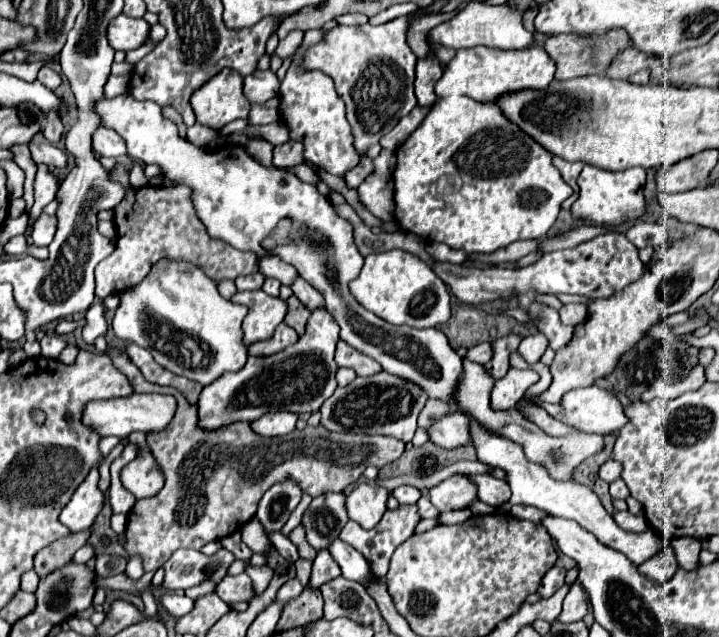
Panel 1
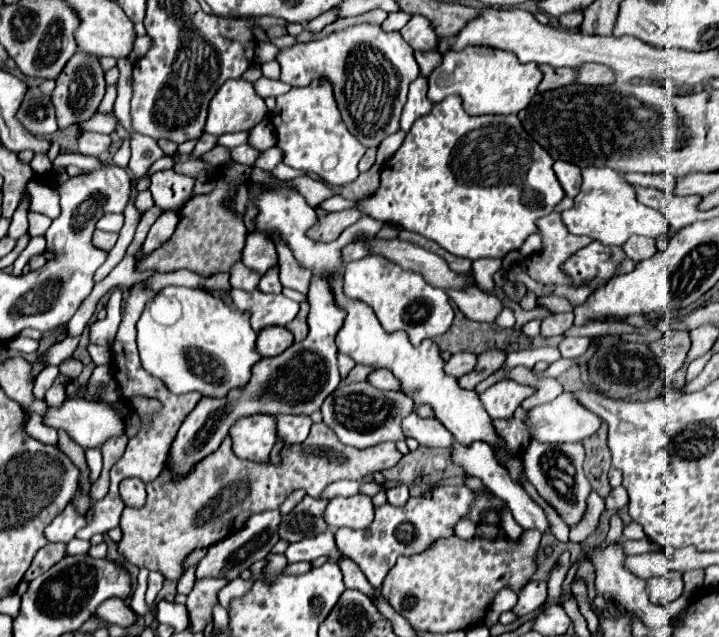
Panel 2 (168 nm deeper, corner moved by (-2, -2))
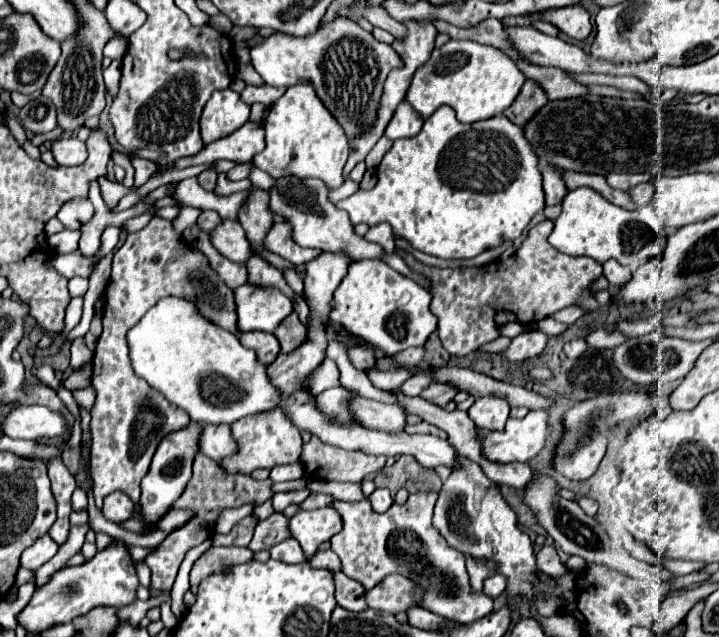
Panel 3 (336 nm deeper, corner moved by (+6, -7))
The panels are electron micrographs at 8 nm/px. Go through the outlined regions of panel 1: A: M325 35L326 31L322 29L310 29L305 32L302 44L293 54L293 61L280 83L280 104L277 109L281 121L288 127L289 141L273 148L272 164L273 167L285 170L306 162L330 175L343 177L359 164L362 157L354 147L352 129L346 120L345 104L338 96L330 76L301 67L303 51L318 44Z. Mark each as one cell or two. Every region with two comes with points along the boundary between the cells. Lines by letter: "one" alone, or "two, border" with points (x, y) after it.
A: two, border (289, 140), (294, 139), (302, 145), (302, 158), (305, 161)

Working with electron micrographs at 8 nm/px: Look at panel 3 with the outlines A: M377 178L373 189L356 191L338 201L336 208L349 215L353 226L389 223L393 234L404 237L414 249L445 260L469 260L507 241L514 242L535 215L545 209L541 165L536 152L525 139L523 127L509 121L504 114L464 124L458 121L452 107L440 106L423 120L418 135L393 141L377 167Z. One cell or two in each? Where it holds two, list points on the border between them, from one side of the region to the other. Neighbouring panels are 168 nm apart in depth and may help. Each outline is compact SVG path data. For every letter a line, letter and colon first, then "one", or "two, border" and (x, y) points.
A: one

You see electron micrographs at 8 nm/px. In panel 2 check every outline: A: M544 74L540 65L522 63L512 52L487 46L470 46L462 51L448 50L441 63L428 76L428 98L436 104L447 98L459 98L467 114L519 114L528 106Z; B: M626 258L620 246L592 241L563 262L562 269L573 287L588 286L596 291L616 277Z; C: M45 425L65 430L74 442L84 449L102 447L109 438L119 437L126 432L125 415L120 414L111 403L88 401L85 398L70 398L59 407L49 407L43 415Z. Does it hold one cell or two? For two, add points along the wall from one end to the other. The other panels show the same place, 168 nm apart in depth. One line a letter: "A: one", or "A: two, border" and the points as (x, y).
A: one
B: one
C: one

